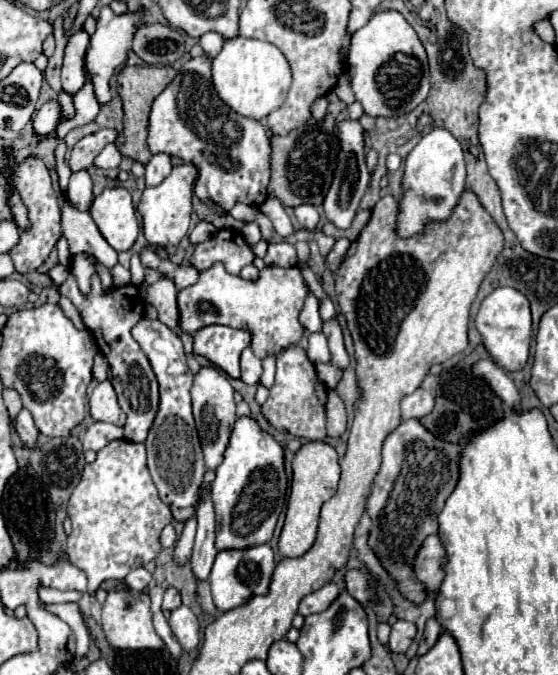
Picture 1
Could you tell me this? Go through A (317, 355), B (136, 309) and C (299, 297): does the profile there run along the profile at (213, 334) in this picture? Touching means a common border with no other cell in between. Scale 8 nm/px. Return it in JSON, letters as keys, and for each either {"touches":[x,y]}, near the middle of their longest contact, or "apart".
{"A":"apart","B":"apart","C":{"touches":[227,326]}}

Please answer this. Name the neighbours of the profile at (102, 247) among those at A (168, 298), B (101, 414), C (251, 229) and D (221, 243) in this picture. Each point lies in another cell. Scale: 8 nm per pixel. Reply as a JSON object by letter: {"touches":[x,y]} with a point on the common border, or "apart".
{"A":"apart","B":"apart","C":"apart","D":"apart"}

